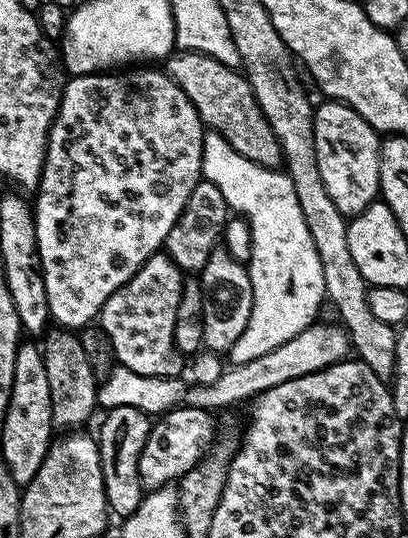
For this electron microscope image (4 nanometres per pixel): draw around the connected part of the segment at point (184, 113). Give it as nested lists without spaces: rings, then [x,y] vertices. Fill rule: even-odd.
[[[129,68],[124,72],[75,74],[66,81],[65,89],[61,91],[57,115],[49,129],[45,163],[41,169],[41,185],[35,191],[37,202],[33,206],[35,236],[47,292],[49,317],[58,327],[77,332],[80,331],[80,326],[87,325],[92,318],[94,321],[110,296],[123,288],[123,284],[127,284],[127,280],[131,280],[131,276],[135,276],[135,272],[143,268],[143,264],[152,254],[158,253],[164,247],[167,232],[171,232],[175,220],[179,220],[183,204],[187,204],[187,196],[191,196],[191,188],[195,188],[195,184],[202,181],[201,157],[206,133],[206,127],[201,125],[201,118],[193,107],[192,100],[186,96],[183,88],[179,88],[179,84],[175,84],[175,80],[169,78],[164,69]]]

